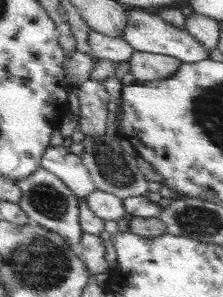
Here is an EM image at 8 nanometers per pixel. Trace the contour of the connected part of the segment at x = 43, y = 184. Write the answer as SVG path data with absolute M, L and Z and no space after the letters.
M39 169L31 177L19 179L17 183L23 189L23 199L19 205L31 217L31 221L35 221L47 229L53 229L57 233L63 233L63 237L67 237L69 243L79 247L79 243L83 239L83 231L79 225L79 201L77 201L79 195L75 195L73 189L69 189L63 183L63 179L59 179L55 173L51 173L47 169Z

